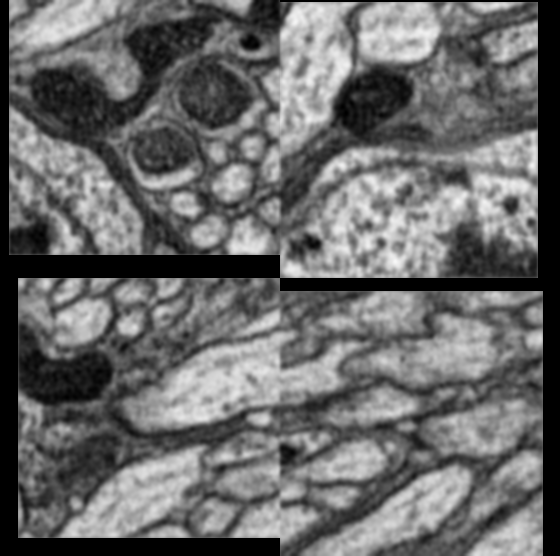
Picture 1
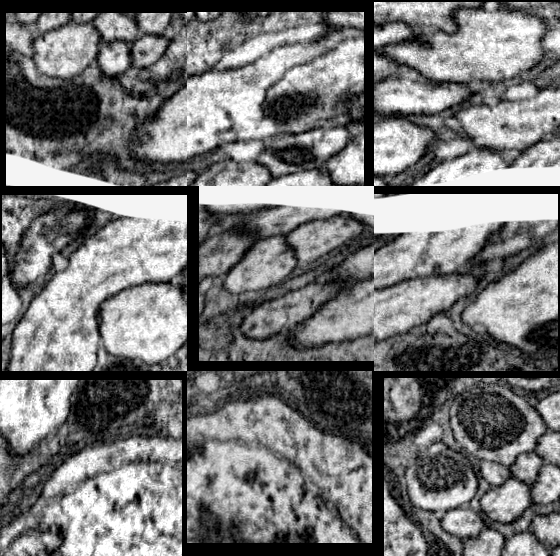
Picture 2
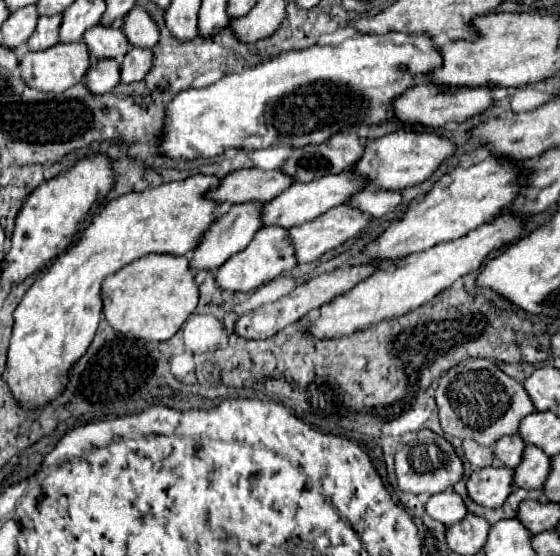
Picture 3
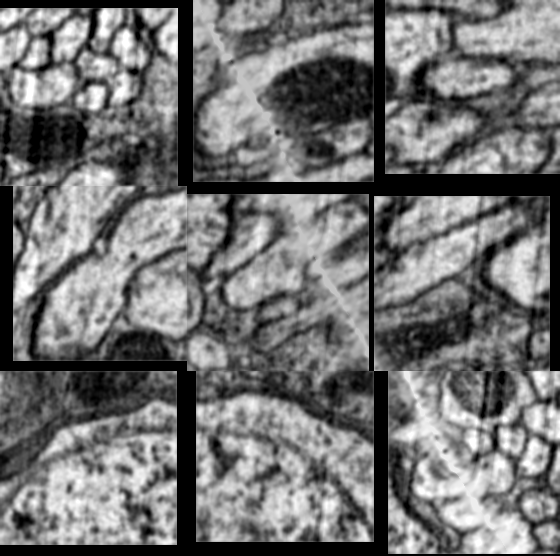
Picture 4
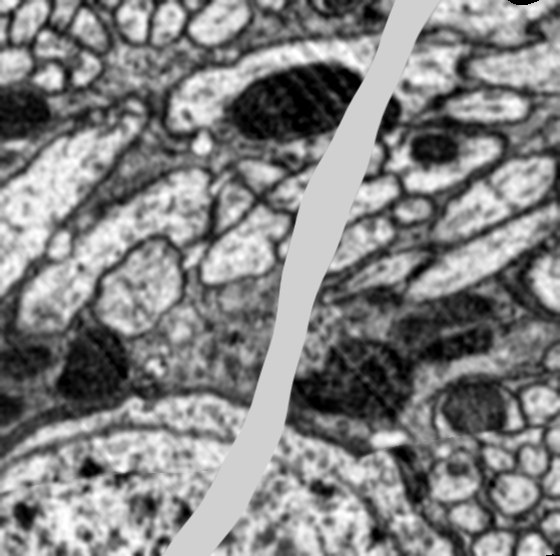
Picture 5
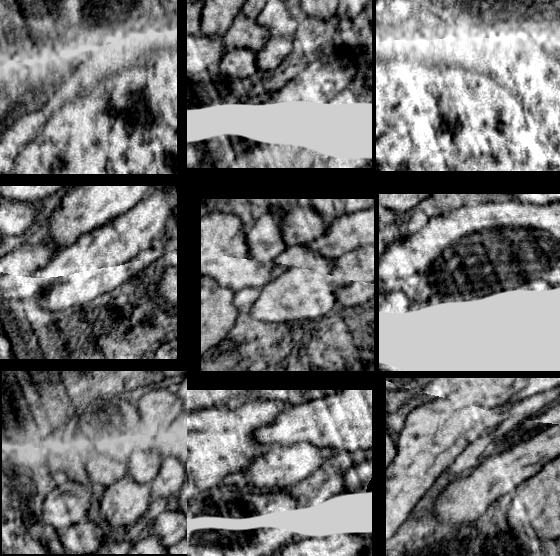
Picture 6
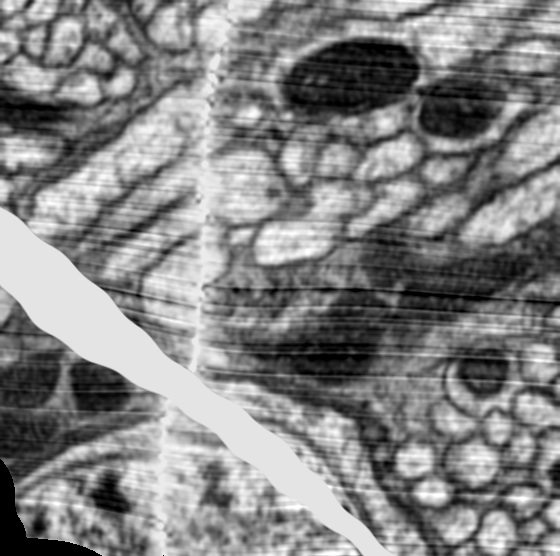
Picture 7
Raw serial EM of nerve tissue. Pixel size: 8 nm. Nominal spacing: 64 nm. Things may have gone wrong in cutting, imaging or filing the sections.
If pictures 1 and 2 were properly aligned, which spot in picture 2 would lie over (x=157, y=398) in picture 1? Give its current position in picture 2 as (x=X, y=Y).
(x=145, y=132)

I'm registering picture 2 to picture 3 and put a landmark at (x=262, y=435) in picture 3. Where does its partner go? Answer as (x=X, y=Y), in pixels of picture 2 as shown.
(x=260, y=431)

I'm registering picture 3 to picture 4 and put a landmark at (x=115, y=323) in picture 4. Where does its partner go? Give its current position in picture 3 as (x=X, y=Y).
(x=97, y=324)

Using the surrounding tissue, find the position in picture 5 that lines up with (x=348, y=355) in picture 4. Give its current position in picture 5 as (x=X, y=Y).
(x=342, y=348)

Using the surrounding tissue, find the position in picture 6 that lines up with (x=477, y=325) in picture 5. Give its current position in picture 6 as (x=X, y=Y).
(x=95, y=338)

